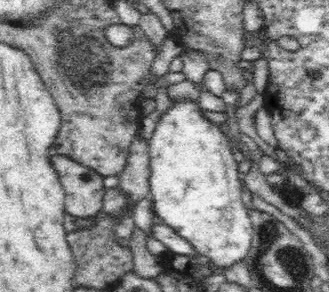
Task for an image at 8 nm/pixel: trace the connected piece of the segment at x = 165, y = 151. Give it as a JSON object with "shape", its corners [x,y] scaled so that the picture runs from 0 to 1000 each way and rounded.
{"shape":[[[520,339],[529,353],[514,366],[502,387],[492,390],[489,411],[477,421],[474,445],[462,455],[453,479],[453,668],[462,702],[462,719],[483,747],[492,767],[520,777],[547,812],[556,812],[584,846],[596,856],[599,873],[620,873],[638,887],[635,904],[660,928],[699,921],[711,901],[729,901],[736,887],[754,873],[760,860],[760,829],[766,825],[766,760],[754,743],[754,723],[736,688],[736,637],[729,634],[729,610],[723,599],[726,562],[705,534],[705,486],[675,455],[669,435],[657,421],[638,418],[626,397],[614,397],[614,373],[605,370],[602,349],[584,342],[532,342]]]}

